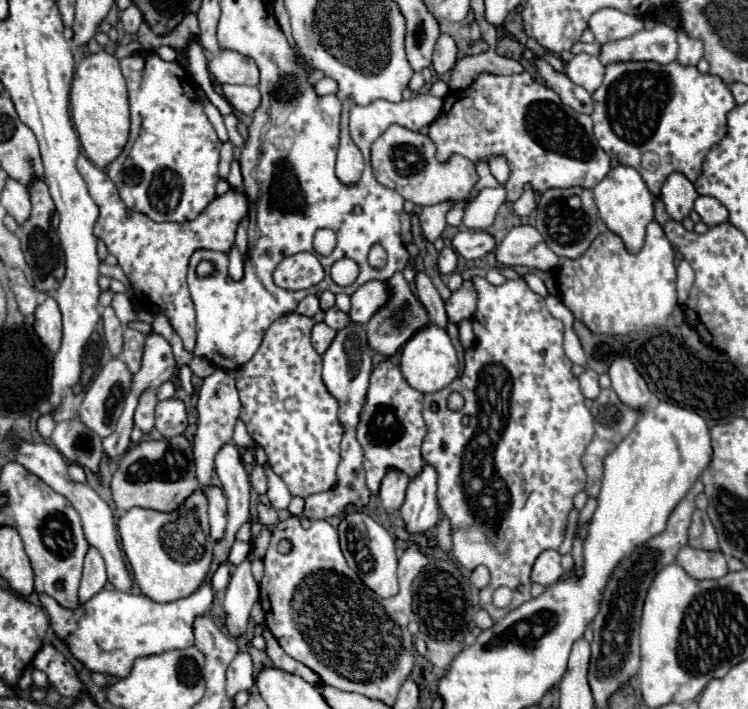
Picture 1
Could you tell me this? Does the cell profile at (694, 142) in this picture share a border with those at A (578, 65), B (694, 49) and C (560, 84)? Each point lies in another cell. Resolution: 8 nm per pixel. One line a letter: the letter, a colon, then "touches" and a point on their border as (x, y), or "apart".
A: touches (601, 81)
B: touches (685, 64)
C: touches (592, 104)

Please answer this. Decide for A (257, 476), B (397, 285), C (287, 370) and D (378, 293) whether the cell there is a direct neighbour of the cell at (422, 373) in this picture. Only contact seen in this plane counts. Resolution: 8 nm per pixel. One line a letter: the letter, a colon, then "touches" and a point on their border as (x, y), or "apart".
A: apart
B: touches (413, 333)
C: apart
D: apart

